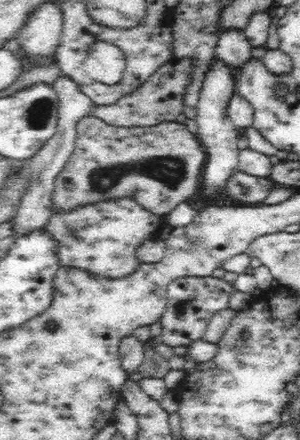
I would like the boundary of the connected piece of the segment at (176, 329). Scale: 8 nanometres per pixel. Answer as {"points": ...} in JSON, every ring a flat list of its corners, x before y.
{"points":[[208,276,206,278,179,278,172,281,167,288,166,311,160,317,162,327,162,342,172,347,188,346,204,337,208,322,214,313,228,309,230,298,235,288,224,279]]}

